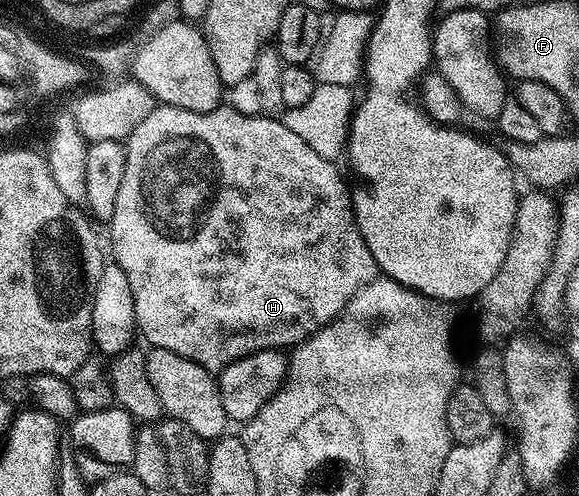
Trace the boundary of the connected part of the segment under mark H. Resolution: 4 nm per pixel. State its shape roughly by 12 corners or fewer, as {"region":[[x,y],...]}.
{"region":[[285,121],[135,126],[112,263],[140,339],[209,372],[379,276]]}

